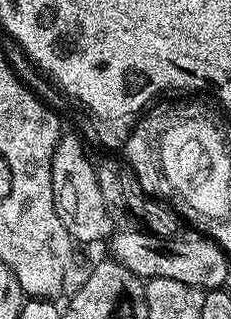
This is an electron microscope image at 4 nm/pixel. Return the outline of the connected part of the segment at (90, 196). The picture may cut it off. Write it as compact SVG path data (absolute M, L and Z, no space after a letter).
M63 135L52 156L52 190L56 202L56 214L64 222L64 230L79 245L105 241L115 231L116 225L106 210L104 194L100 194L98 168L86 153L87 145L77 135Z

